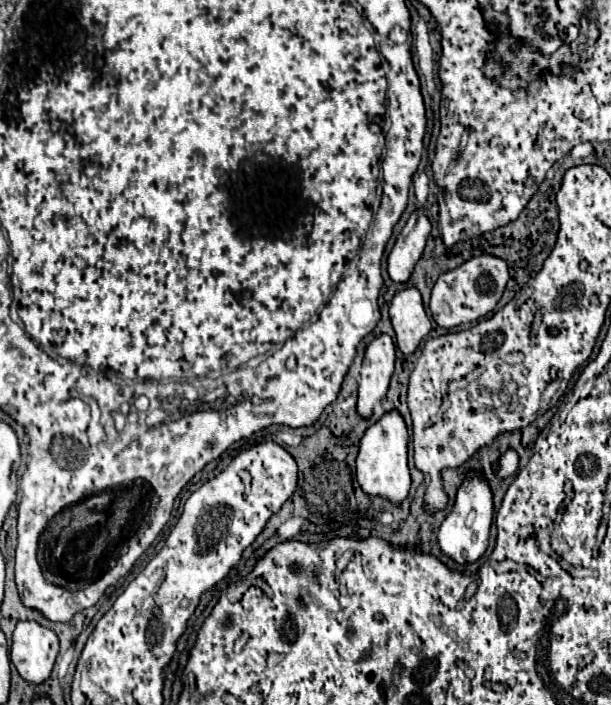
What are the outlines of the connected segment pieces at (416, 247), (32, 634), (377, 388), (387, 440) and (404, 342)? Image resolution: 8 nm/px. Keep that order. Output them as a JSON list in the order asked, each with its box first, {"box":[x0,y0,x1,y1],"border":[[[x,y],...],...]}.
[{"box":[388,209,430,281],"border":[[[422,209],[412,211],[404,229],[400,231],[390,255],[388,255],[388,275],[392,281],[408,281],[416,261],[420,259],[426,239],[430,235],[430,221]]]},{"box":[10,621,58,685],"border":[[[20,621],[16,625],[10,659],[24,681],[42,685],[50,679],[56,655],[58,637],[54,631],[44,629],[34,621]]]},{"box":[358,333,396,417],"border":[[[382,333],[366,345],[358,385],[358,413],[362,417],[370,417],[374,403],[380,403],[386,397],[394,361],[396,355],[390,335]]]},{"box":[356,409,408,505],"border":[[[398,409],[386,411],[374,425],[364,431],[356,457],[356,479],[368,495],[380,495],[396,505],[400,505],[402,499],[408,495],[408,429]]]},{"box":[390,287,430,355],"border":[[[414,287],[398,291],[390,301],[390,319],[396,331],[398,349],[404,355],[416,351],[416,347],[430,333],[430,319],[424,311],[420,291]]]}]

